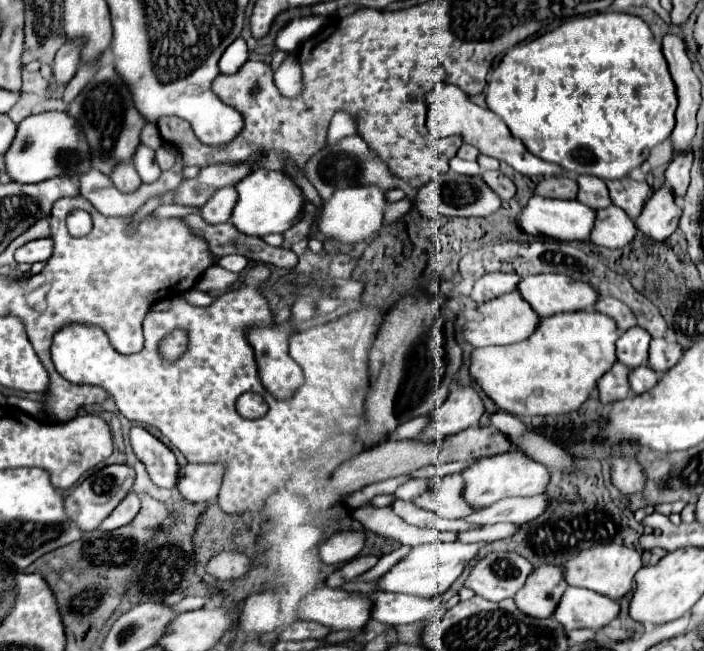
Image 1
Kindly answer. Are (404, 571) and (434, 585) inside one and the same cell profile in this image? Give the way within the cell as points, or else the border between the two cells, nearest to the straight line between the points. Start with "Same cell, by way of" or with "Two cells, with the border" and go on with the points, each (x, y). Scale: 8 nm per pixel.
Same cell, by way of (429, 584)

